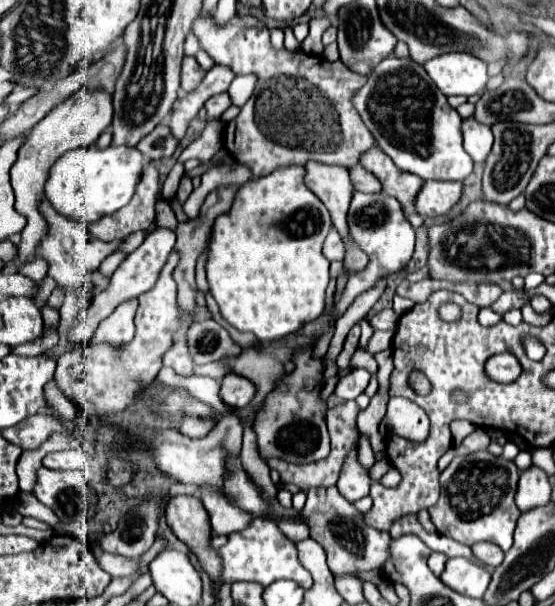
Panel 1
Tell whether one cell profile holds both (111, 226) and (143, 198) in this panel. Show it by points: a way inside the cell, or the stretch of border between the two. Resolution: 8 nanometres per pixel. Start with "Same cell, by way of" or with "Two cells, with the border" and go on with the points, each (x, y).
Same cell, by way of (121, 225), (143, 208)

